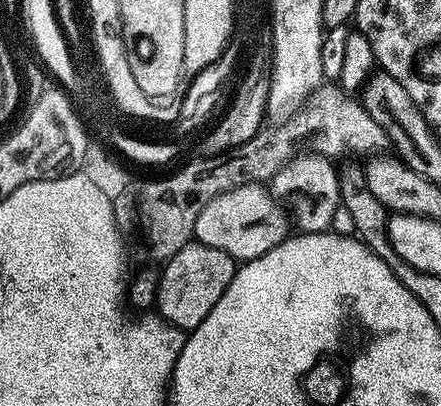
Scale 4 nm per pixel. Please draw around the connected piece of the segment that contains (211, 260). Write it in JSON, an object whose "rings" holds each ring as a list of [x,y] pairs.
{"rings":[[[191,241],[180,253],[165,260],[163,267],[166,268],[161,268],[157,284],[157,314],[171,327],[193,329],[212,313],[212,305],[224,297],[224,289],[230,287],[236,270],[236,260],[224,253],[224,249]]]}

